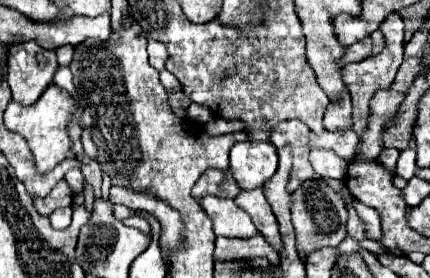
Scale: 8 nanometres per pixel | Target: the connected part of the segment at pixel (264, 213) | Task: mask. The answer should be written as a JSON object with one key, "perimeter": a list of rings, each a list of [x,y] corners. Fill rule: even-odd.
{"perimeter":[[[262,189],[240,191],[234,201],[252,217],[252,221],[276,221],[274,213],[270,209],[270,203],[266,201]]]}

